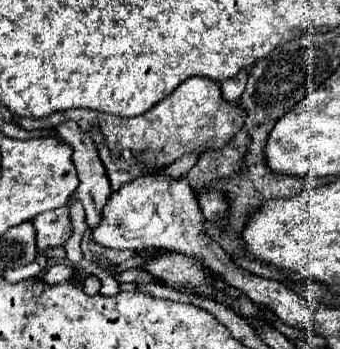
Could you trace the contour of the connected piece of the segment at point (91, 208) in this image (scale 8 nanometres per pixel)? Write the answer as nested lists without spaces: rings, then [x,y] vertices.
[[[65,121],[65,123],[61,123],[61,125],[57,125],[55,127],[55,135],[63,141],[63,143],[67,143],[71,149],[73,149],[73,165],[75,165],[75,169],[77,169],[77,173],[79,173],[79,187],[77,187],[77,197],[79,197],[79,201],[83,203],[83,207],[85,207],[85,219],[87,219],[87,225],[89,225],[89,229],[95,229],[99,223],[101,223],[101,211],[103,211],[103,207],[105,207],[105,203],[109,201],[109,197],[111,197],[111,187],[109,187],[109,179],[107,179],[107,175],[105,175],[105,169],[103,169],[103,165],[101,165],[101,159],[99,159],[99,155],[97,155],[97,147],[93,145],[93,139],[87,135],[87,133],[83,133],[81,129],[79,129],[79,125],[75,123],[75,121]]]

